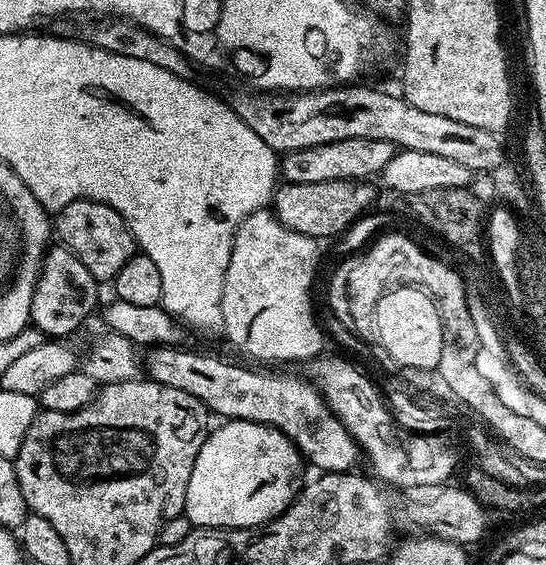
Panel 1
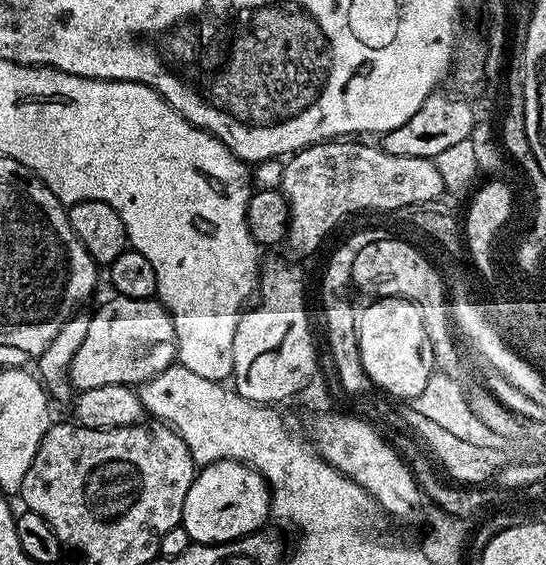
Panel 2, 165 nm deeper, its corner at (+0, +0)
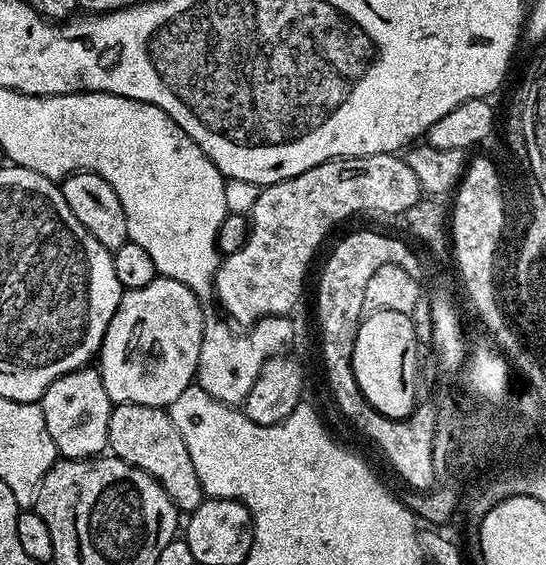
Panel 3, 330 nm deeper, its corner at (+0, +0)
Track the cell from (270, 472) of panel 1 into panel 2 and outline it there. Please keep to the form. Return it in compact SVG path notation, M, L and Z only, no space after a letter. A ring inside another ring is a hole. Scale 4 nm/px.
M219 460L197 471L186 494L182 526L198 544L225 544L261 531L270 520L272 494L260 472L237 460Z

